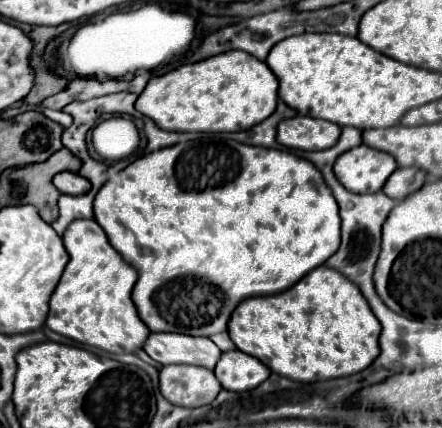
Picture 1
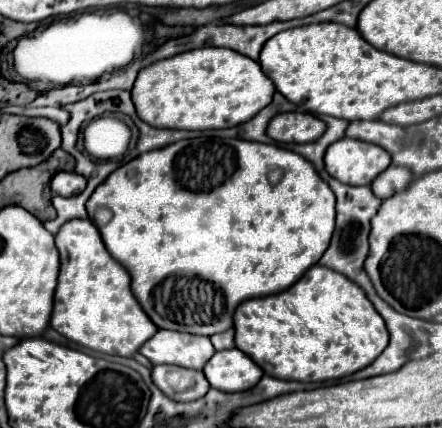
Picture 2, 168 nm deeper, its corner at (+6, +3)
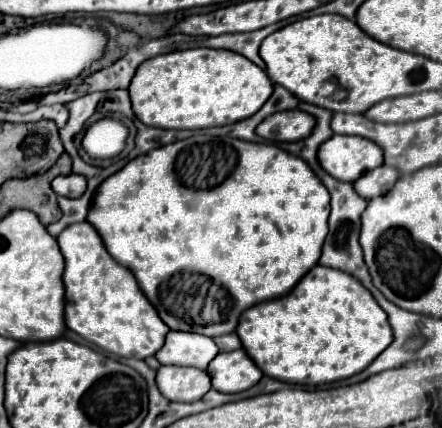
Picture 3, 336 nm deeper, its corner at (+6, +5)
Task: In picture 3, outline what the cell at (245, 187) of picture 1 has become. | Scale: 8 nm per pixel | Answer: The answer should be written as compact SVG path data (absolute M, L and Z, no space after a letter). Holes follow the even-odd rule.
M191 136L185 140L177 140L169 146L155 148L143 156L133 158L125 168L109 176L101 182L101 186L95 192L93 208L89 210L89 222L97 230L97 234L103 238L109 254L115 258L115 262L123 264L133 272L137 278L139 288L143 290L145 298L153 304L159 318L171 328L171 330L183 330L183 332L197 332L203 336L221 336L229 334L237 328L239 314L247 310L249 306L279 298L287 294L321 258L323 242L327 236L327 218L329 218L329 190L325 190L323 182L309 170L307 162L281 150L275 144L257 144L257 142L245 142L231 136L223 138L211 138L211 136Z

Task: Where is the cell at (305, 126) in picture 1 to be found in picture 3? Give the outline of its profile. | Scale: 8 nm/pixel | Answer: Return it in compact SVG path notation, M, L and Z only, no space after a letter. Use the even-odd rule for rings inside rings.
M287 110L271 114L257 126L257 134L271 142L297 142L305 140L315 128L315 118L303 110Z

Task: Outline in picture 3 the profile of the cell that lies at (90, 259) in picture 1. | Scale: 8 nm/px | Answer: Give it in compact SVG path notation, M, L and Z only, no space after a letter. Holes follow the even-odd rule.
M89 222L73 224L57 236L57 242L65 258L63 284L67 328L117 356L153 356L163 346L169 328L157 318L157 312L141 294L133 274L109 256L97 230Z

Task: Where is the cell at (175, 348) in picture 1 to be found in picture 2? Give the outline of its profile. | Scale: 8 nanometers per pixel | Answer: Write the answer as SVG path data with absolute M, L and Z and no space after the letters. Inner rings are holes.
M159 330L141 348L153 364L175 364L193 370L203 370L203 366L215 354L215 348L207 336Z

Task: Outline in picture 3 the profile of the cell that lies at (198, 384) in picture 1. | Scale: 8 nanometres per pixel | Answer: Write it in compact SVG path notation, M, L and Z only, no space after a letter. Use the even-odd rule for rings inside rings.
M161 366L157 370L157 386L165 398L175 402L195 402L211 388L211 378L199 368Z

